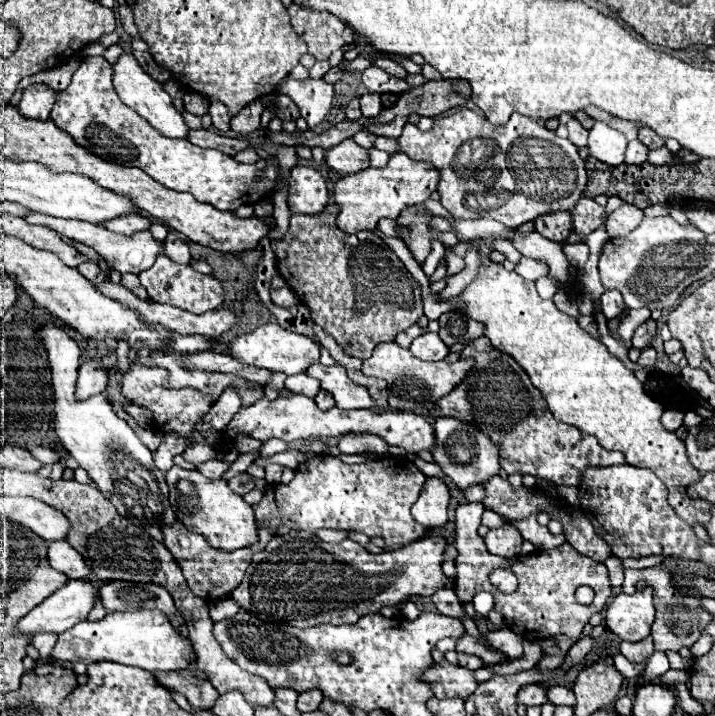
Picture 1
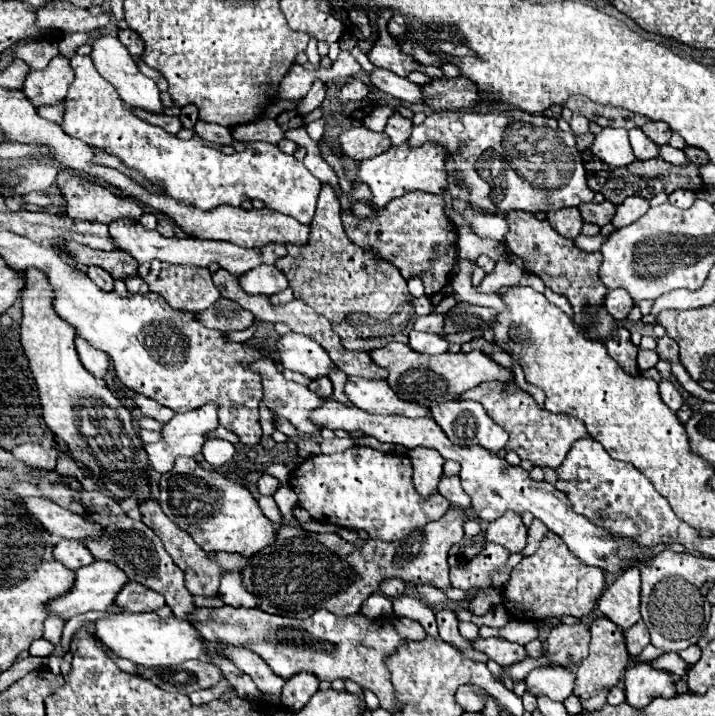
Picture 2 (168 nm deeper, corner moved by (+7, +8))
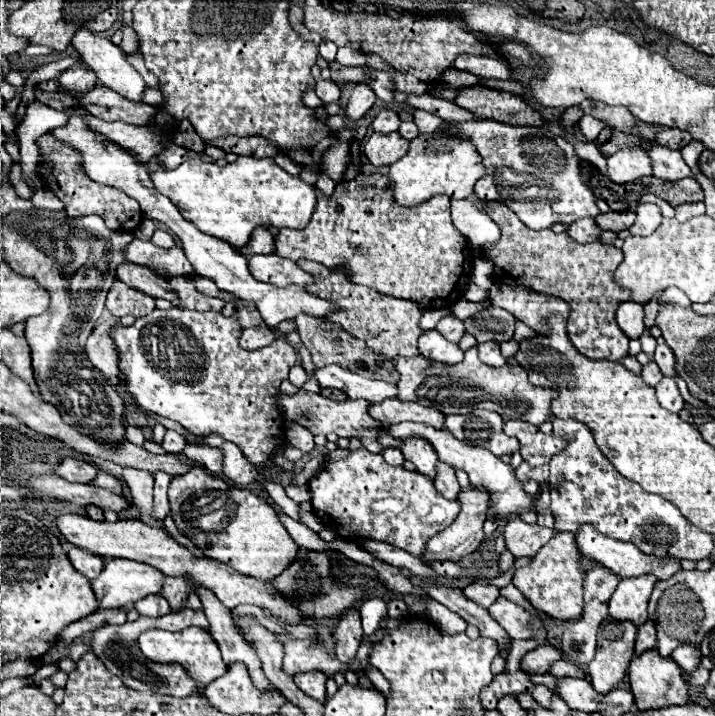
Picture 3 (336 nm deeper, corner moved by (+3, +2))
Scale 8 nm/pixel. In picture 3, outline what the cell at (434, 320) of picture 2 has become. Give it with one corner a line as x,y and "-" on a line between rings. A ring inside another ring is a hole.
444,316
440,322
438,322
438,326
436,326
436,330
446,338
446,340
450,340
450,342
458,342
462,336
464,336
464,326
462,326
462,320
458,320
456,316

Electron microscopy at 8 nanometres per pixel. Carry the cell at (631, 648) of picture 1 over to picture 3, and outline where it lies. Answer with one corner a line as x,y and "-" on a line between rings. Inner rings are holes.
648,620
644,626
638,628
638,636
636,636
636,656
640,656
646,650
652,650
654,644
656,644
656,628

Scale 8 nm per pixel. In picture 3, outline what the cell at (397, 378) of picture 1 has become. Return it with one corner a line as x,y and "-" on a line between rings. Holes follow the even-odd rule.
476,346
464,352
464,360
460,364
442,364
442,362
428,360
424,356
396,358
394,364
396,364
396,370
400,372
400,380
396,384
398,386
398,398
400,400
414,400
414,402
420,402
422,406
432,406
446,416
448,414
466,414
468,406
470,406
470,408
494,410
502,418
524,418
524,420
540,426
550,416
550,402
552,402
552,398
556,398
556,390
530,384
528,374
520,364
506,364
502,368
492,368
492,366
480,362
478,354
476,354

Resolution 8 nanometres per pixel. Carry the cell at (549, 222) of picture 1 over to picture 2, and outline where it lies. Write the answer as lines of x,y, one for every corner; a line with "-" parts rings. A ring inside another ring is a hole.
562,208
562,210
550,212
550,214
548,214
548,222
552,224
552,228
554,228
558,234
562,234
562,236
566,236
566,238
576,238
576,236
580,236
582,226
584,226
584,220
582,220
578,208

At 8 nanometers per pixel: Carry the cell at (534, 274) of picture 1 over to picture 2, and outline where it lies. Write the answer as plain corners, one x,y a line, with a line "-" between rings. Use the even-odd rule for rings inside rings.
514,258
500,260
496,264
496,270
492,274
488,274
484,278
484,282
476,290
480,290
480,292
496,292
500,286
506,286
506,284
516,286
520,282
522,274
524,274
524,264
522,264
520,258
516,258
516,260

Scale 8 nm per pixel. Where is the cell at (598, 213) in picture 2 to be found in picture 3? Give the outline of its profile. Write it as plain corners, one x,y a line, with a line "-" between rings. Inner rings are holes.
606,212
606,214
598,214
596,218
596,224
602,228
602,230
612,230
612,232
620,232
620,230
626,230
628,226
632,226
634,222
634,212

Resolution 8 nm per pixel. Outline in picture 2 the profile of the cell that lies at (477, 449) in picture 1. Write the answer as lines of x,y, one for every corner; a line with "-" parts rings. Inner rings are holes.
454,400
436,404
430,408
430,412
450,440
478,444
494,454
508,442
508,432
486,416
486,410
480,402

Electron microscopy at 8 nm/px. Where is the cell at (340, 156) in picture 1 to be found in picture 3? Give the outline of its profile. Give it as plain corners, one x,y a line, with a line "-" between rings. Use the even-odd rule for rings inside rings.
399,132
372,134
364,146
364,154
374,166
388,166
408,152
408,142
402,140

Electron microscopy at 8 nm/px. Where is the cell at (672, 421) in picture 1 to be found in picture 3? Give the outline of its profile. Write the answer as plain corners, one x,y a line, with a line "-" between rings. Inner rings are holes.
662,378
658,382
656,396
658,396
658,402
670,412
680,412
684,408
684,400
682,400
680,390
672,378

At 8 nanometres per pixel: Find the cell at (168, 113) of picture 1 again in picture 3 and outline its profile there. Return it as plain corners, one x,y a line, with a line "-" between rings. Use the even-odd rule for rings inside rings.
78,30
72,38
72,44
80,52
82,60
96,72
102,86
118,92
128,100
142,102
148,86
130,66
126,54
112,40
100,38
88,30

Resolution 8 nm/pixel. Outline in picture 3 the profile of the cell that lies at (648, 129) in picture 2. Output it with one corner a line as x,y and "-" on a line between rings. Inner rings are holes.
664,128
664,130
660,130
660,132
656,134
656,140
654,140
654,142
660,144
660,146
666,146
666,148
670,148
670,150
680,150
680,148
684,148
690,140
692,140
690,134
684,132
684,130

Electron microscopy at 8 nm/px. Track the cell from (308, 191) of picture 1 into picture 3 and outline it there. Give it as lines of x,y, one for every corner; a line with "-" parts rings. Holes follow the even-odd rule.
190,154
176,170
168,170
160,164
158,156
152,156
142,166
150,172
156,190
168,196
184,218
194,222
202,232
230,242
234,248
244,246
256,226
306,228
318,200
310,184
282,170
274,158
240,156
236,162
220,168
200,154

